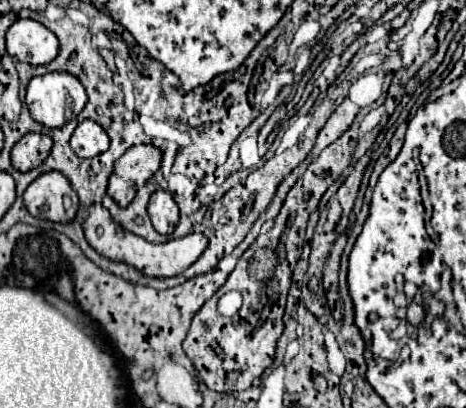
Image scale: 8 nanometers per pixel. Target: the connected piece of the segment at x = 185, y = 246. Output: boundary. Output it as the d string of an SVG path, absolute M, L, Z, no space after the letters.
M93 203L89 209L87 219L83 221L83 233L87 237L87 243L99 251L101 255L113 259L113 261L123 261L133 265L135 269L139 269L141 273L149 275L149 277L173 277L183 273L191 263L195 263L199 259L199 255L207 249L209 241L203 233L191 233L185 235L181 239L171 239L167 243L149 243L143 237L137 237L129 231L125 231L123 227L119 227L119 223L115 223L109 215L109 211L101 205L101 203Z

